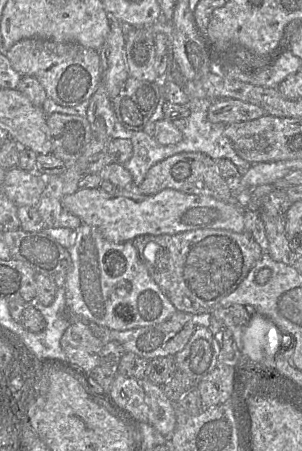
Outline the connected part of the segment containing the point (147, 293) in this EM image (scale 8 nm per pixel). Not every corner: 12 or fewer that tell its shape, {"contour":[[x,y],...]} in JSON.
{"contour":[[82,223],[65,300],[110,329],[177,311],[132,241]]}

